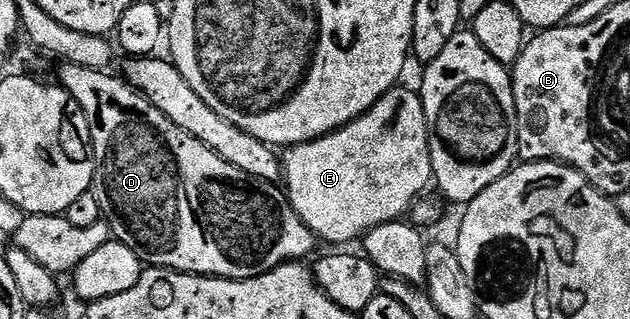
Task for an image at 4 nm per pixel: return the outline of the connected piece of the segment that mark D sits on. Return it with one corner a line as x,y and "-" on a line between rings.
67,62
65,64
59,65
58,70
58,78
57,81
60,85
65,88
65,90
70,93
76,100
76,104
80,104
80,108
84,112
84,116
88,120
88,128
90,129
90,144
94,148
94,185
92,187
92,192
95,196
98,197
98,203
100,204
100,208
102,209
102,216
105,222
110,226
111,235
117,241
122,242
128,248
132,248
132,252
136,252
136,256
140,259
143,264
150,268
157,268
160,270
175,270
176,272
180,272
181,274
205,274
208,278
231,278
232,280
248,280
249,278
255,278
256,276
260,276
261,274
267,274
268,272
272,272
275,270
277,266
282,266
285,262
296,262
299,260
306,260
306,257
309,256
310,253
314,250
314,242
316,243
316,235
307,228
306,225
302,223
300,220
300,216
296,213
296,211
292,208
292,204
290,203
289,197
283,189
281,185
275,184
273,182
266,182
264,179
253,178
246,172
242,172
240,168
236,168
235,164
230,164
228,161
221,158
220,155
216,153
212,148
208,146
208,144
202,143
200,140
196,138
196,136
190,135
184,129
177,127
176,124
172,122
162,112
159,108
154,107
152,103
150,103
149,99
145,97
139,90
135,90
133,86
130,85
127,81
123,80
121,77
113,78
113,73
104,71
104,70
89,70
88,68
80,68
76,64
72,64
71,62

